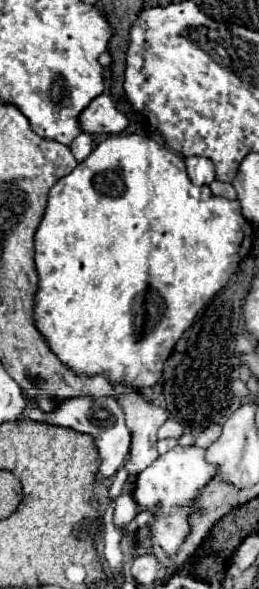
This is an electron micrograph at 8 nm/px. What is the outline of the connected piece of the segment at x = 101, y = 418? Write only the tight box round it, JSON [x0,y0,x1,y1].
[26,397,130,483]

